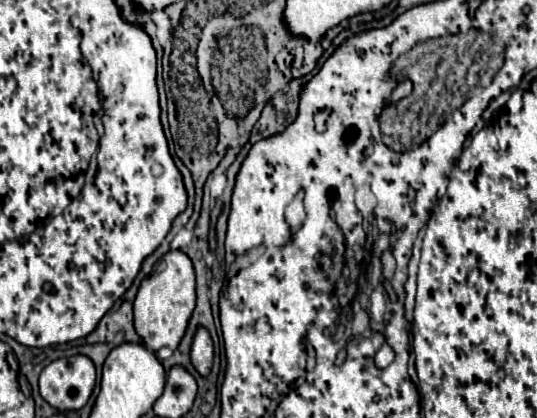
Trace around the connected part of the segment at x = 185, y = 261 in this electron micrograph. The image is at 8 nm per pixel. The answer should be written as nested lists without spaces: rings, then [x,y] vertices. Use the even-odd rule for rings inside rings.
[[[168,251],[156,265],[154,271],[140,283],[134,299],[134,327],[142,337],[144,345],[152,351],[162,347],[176,349],[194,311],[194,267],[188,255],[182,251]]]

